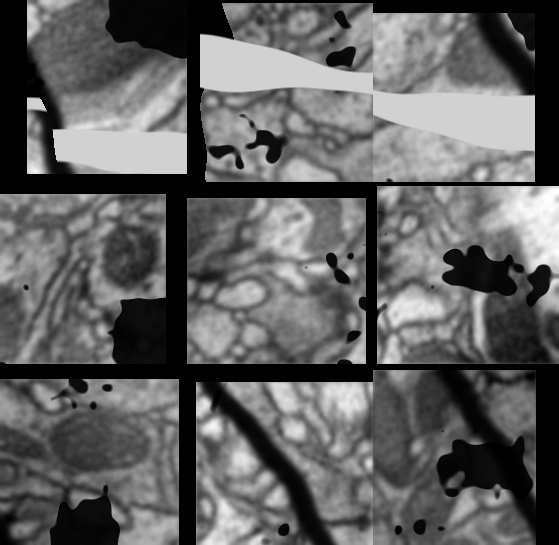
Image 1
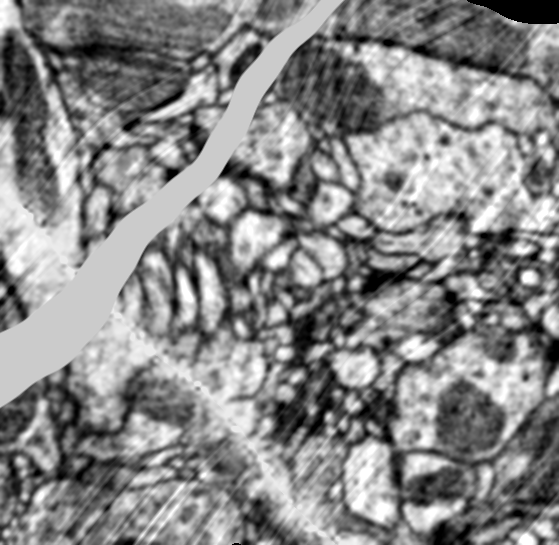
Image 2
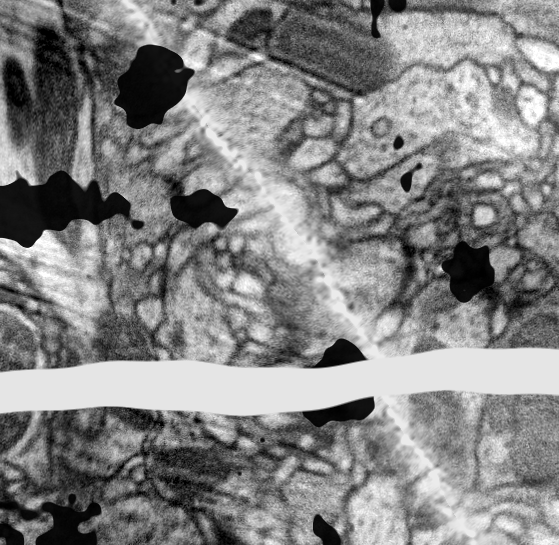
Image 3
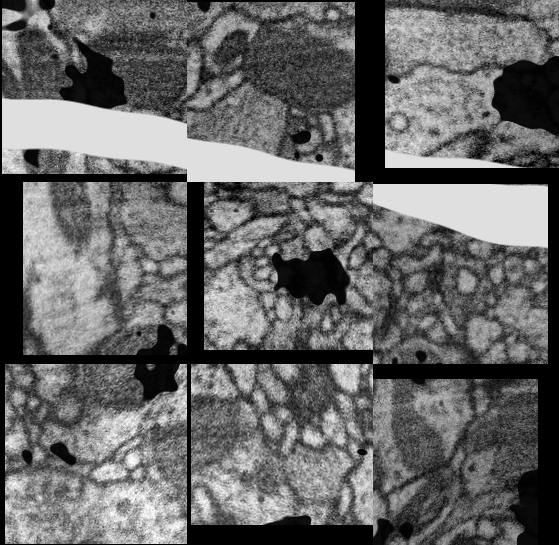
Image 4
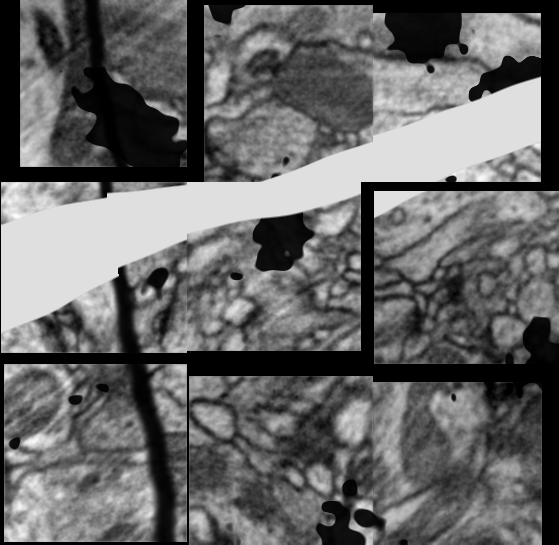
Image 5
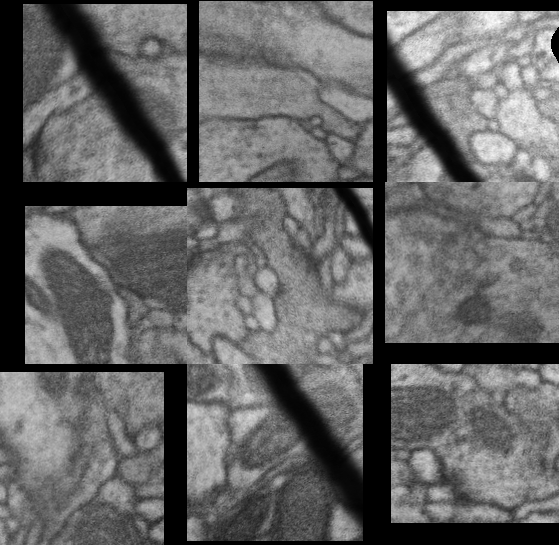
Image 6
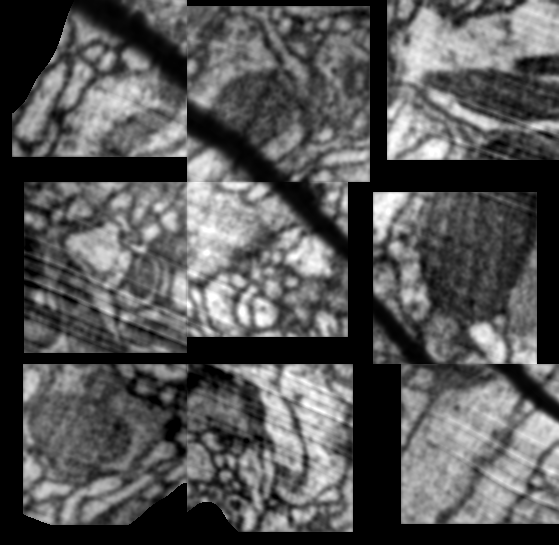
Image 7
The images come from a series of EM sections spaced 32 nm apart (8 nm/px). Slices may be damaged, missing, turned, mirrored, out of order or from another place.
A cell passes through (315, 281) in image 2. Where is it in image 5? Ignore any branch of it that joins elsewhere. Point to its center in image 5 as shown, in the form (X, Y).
(293, 277)

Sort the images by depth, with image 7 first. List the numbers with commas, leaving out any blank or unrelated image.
7, 1, 6, 5, 4, 3, 2

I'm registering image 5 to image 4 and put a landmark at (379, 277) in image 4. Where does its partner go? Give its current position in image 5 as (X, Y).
(405, 302)

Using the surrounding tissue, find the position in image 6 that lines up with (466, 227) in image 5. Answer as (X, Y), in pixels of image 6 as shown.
(427, 47)

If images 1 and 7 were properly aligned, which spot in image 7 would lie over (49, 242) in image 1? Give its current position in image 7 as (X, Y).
(229, 34)

